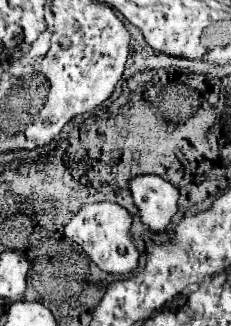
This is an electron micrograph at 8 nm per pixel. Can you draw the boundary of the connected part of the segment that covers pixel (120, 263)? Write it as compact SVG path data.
M96 202L96 204L84 204L66 224L64 234L72 242L76 242L104 272L128 274L138 266L138 250L128 232L130 224L132 216L126 208L112 202Z

